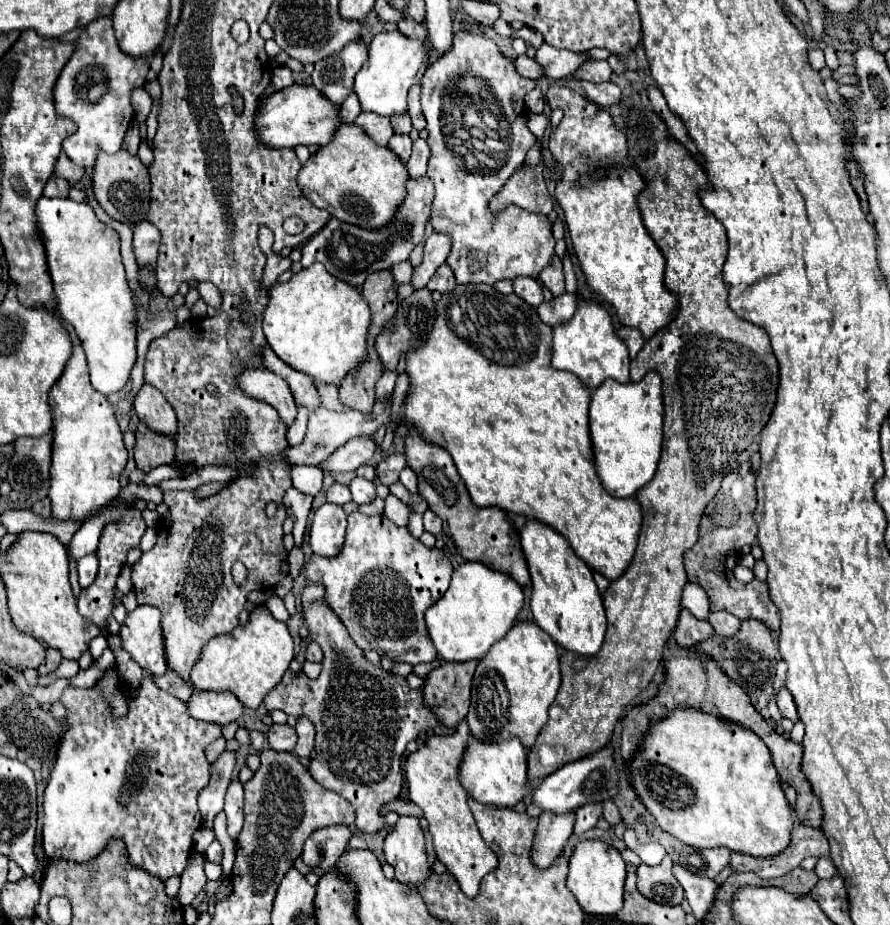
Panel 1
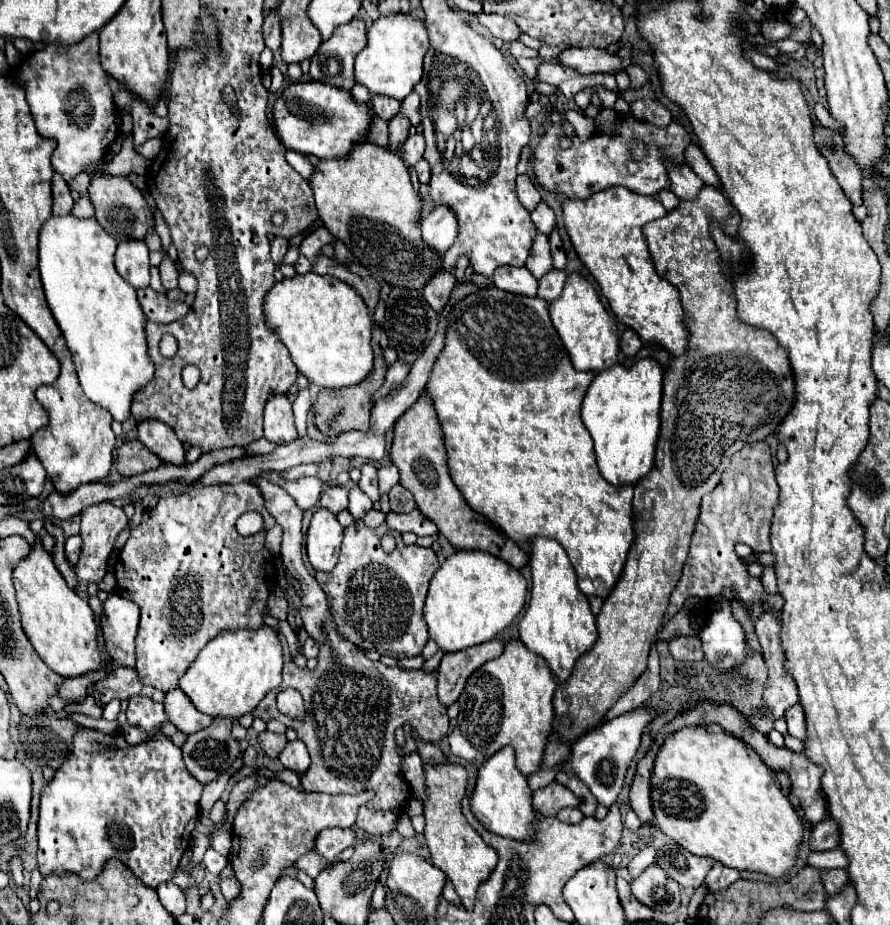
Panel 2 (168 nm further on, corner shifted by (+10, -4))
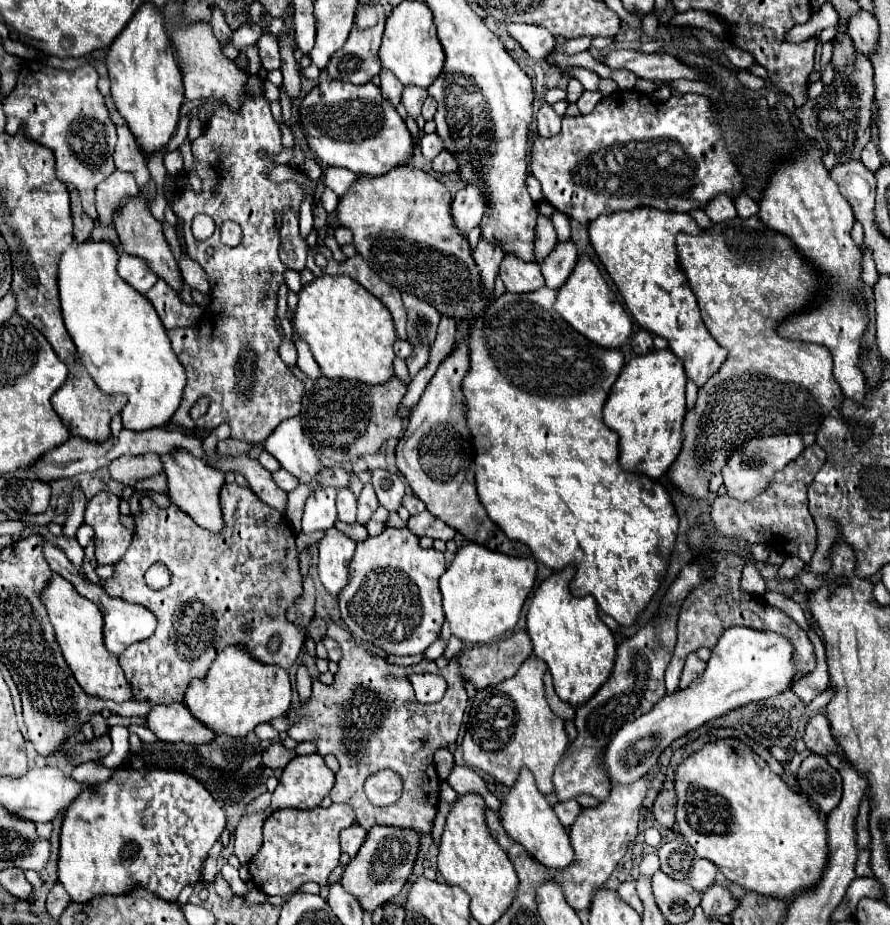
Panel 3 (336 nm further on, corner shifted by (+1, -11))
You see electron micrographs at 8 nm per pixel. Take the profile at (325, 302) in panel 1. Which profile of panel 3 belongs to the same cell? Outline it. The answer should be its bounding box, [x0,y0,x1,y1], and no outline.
[295,275,397,385]

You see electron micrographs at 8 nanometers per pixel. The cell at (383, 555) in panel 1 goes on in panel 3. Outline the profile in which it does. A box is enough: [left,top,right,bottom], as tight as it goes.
[339,527,445,655]

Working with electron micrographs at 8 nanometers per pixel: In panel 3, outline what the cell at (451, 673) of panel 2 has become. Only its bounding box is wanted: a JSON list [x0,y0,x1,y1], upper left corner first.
[459,631,533,689]

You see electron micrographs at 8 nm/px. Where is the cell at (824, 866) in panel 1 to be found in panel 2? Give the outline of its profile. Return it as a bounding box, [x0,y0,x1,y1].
[820,868,848,896]

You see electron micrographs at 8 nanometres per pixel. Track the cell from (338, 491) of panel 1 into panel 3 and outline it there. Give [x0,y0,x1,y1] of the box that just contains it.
[337,489,357,523]

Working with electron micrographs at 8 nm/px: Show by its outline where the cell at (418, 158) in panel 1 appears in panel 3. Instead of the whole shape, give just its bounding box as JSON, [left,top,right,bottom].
[421,133,443,159]

